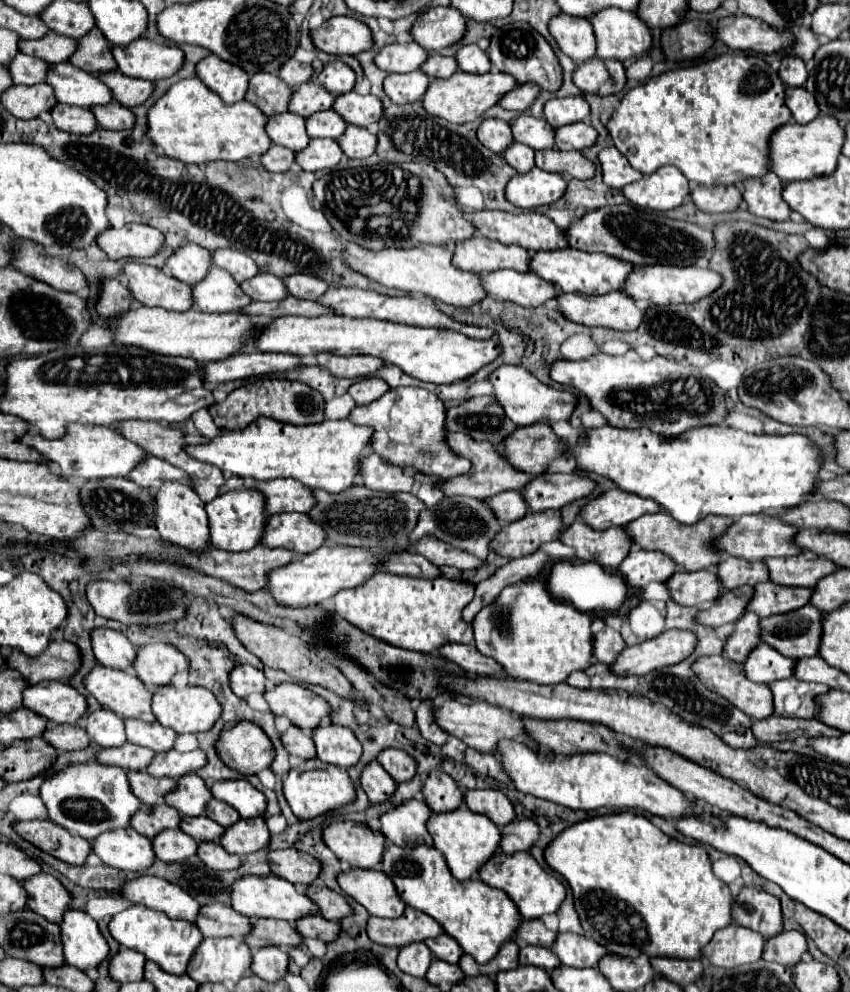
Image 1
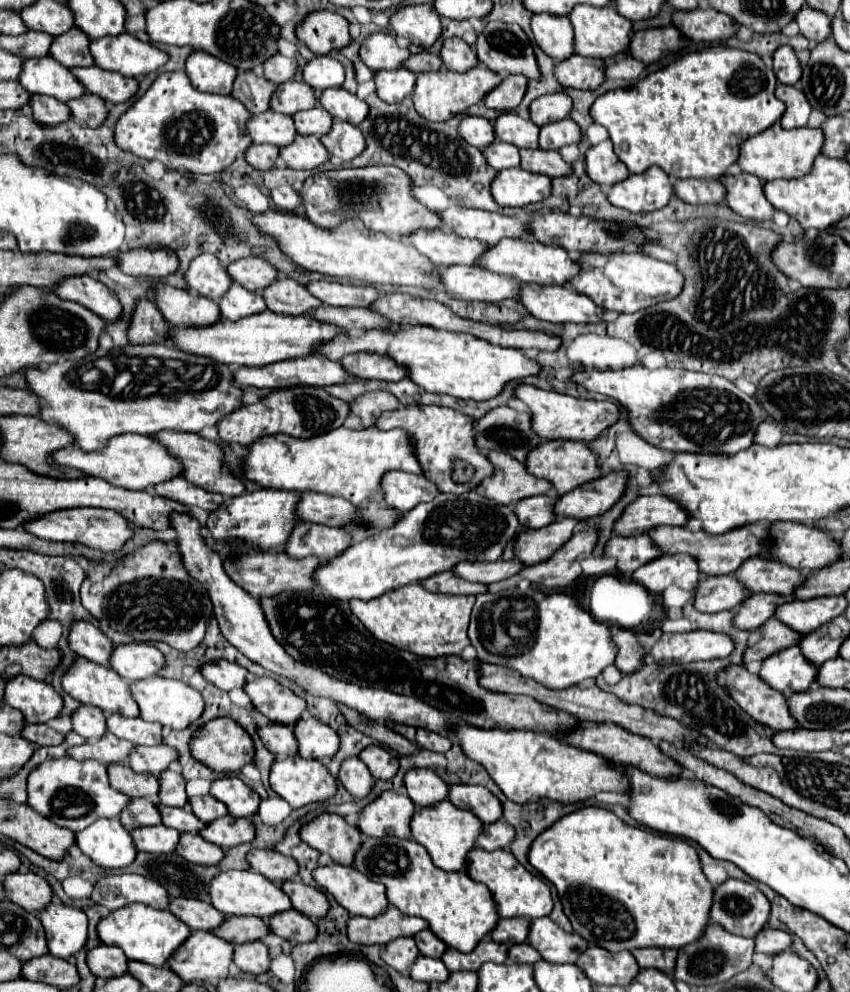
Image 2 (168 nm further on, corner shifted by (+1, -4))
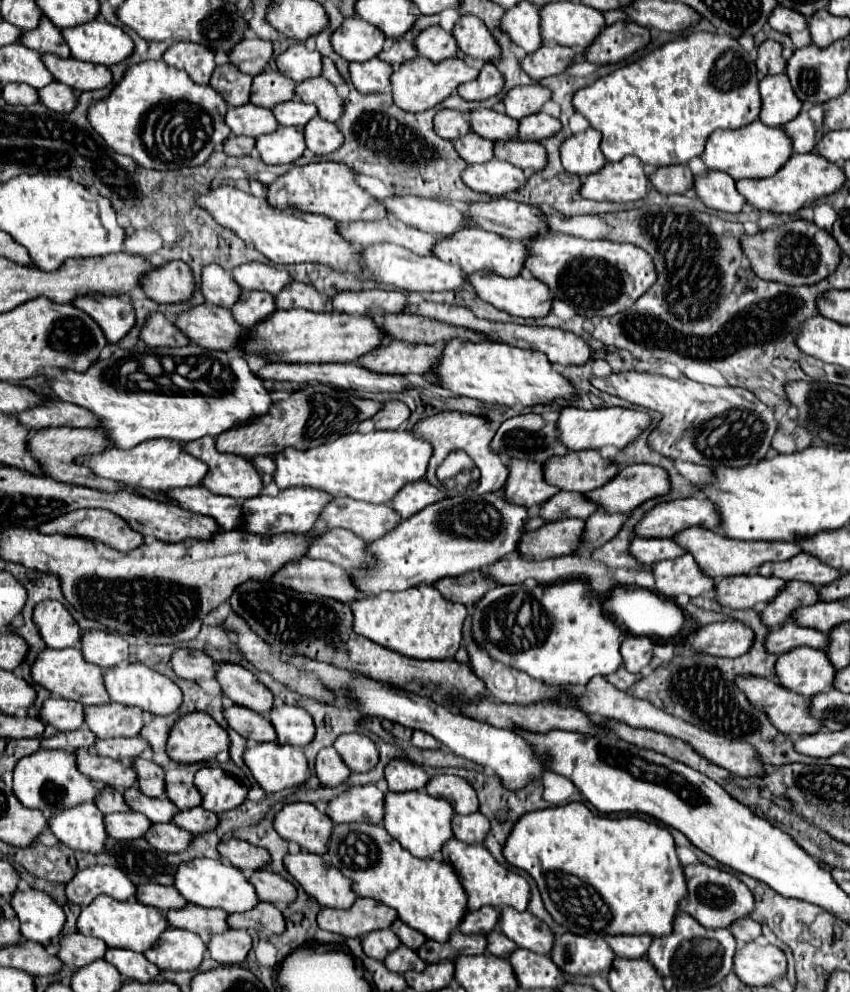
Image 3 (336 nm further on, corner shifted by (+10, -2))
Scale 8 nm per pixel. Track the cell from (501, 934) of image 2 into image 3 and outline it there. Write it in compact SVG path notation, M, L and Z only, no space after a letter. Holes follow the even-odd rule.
M486 905L478 911L466 911L466 917L462 919L462 925L458 927L458 931L488 935L496 927L496 923L498 923L498 911Z

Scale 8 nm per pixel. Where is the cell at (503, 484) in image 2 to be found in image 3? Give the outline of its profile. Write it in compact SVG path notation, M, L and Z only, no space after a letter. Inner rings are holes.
M512 459L508 463L510 475L500 491L504 499L522 507L540 507L544 501L554 497L560 489L544 481L544 467L534 461Z

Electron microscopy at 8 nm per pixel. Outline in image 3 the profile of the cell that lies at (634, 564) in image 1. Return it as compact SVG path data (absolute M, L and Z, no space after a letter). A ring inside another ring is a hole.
M690 553L674 559L674 561L660 561L652 565L656 589L668 599L676 595L698 597L702 593L714 591L714 579L706 575L700 565L694 561Z

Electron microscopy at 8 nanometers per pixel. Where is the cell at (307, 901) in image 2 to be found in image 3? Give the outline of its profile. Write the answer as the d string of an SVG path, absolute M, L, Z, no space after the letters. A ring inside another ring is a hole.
M268 867L256 869L254 875L250 875L250 881L252 881L260 901L288 905L288 903L292 903L296 899L294 885L288 883L284 877L272 873Z

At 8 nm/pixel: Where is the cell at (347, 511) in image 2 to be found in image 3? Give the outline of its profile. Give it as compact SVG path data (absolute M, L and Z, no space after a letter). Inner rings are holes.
M340 497L340 499L334 499L324 509L324 513L320 515L320 521L324 521L324 525L328 525L330 529L334 527L348 529L358 537L362 537L364 541L372 543L384 537L390 529L396 529L400 523L400 517L386 503L372 505L372 503Z

